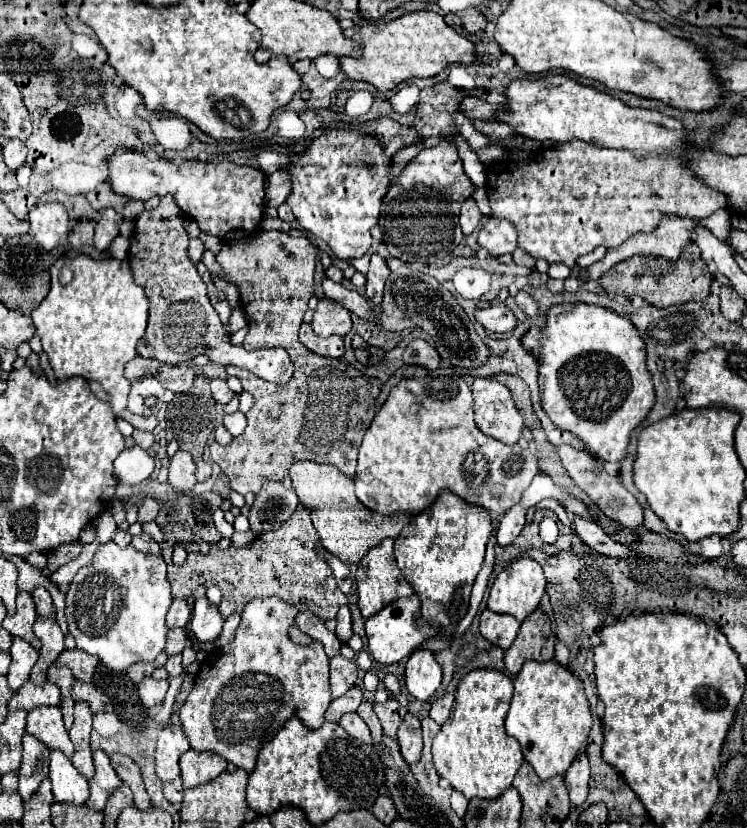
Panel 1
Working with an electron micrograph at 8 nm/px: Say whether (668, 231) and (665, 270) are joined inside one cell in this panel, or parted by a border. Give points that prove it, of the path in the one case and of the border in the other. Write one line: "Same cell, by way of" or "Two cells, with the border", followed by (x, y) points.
Two cells, with the border (599, 280), (612, 267), (636, 255), (664, 258), (675, 262), (675, 260), (680, 258), (682, 251), (693, 242)

